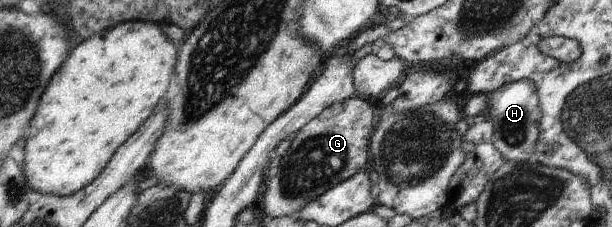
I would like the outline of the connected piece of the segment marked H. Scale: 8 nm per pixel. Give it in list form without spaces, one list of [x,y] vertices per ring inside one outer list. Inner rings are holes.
[[[530,78],[518,80],[498,88],[490,94],[488,113],[495,125],[494,145],[507,160],[535,162],[533,158],[540,137],[540,104],[536,87]]]

